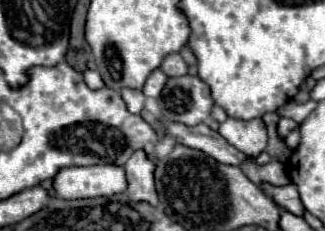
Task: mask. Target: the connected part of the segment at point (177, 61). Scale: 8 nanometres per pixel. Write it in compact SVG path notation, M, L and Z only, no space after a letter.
M173 53L163 59L161 69L167 73L167 77L179 77L179 75L187 75L189 65L183 61L183 57L179 53Z

